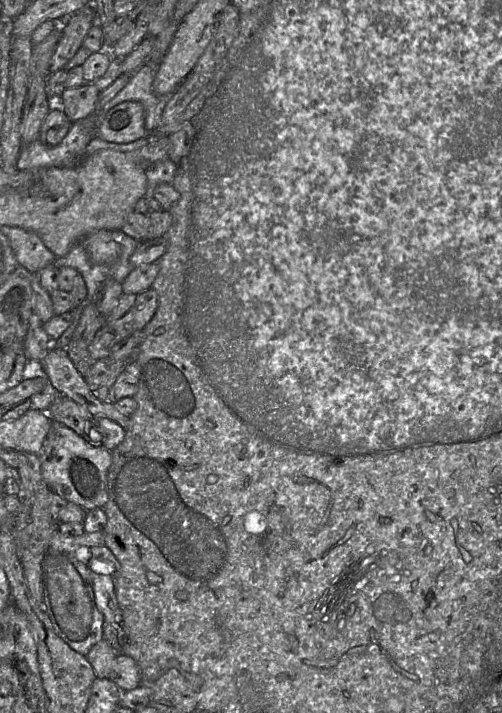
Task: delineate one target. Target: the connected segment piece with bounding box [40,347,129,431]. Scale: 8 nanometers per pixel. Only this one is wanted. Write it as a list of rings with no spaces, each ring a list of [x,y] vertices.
[[[52,347],[40,364],[60,395],[83,406],[93,417],[112,420],[127,431],[129,417],[120,413],[113,404],[100,401],[92,395],[84,378],[75,369],[66,351]]]

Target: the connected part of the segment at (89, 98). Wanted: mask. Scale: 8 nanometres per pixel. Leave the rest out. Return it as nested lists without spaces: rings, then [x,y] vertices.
[[[93,84],[76,89],[65,89],[60,98],[60,110],[73,123],[95,114],[100,91]]]

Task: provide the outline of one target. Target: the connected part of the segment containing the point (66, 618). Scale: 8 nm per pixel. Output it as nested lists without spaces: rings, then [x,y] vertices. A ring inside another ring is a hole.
[[[56,529],[42,560],[43,604],[56,634],[74,651],[86,656],[103,639],[104,617],[99,611],[89,568],[95,547],[104,544],[102,531],[66,536]]]

